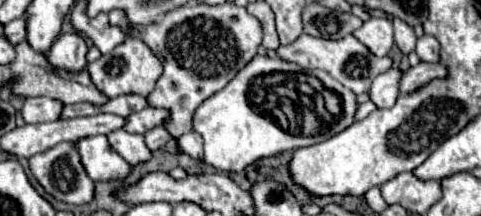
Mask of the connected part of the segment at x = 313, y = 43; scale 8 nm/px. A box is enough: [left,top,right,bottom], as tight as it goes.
[278,34,392,94]

